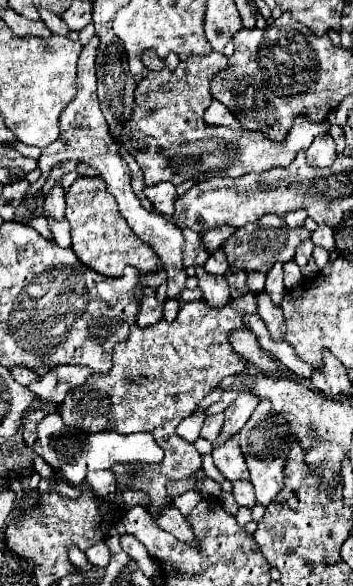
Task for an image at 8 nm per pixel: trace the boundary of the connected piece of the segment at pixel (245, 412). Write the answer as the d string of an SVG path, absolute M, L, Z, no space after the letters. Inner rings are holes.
M240 391L238 399L224 411L226 421L222 425L222 431L220 431L218 439L212 445L218 447L226 439L230 439L232 435L236 435L244 427L244 423L250 419L250 415L256 409L256 405L258 405L258 399L254 399L254 395L242 395L242 391Z

